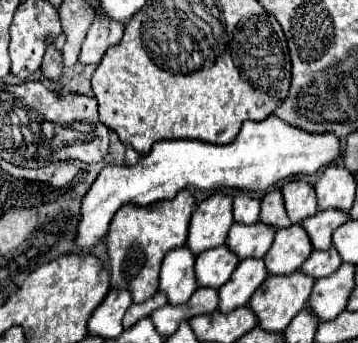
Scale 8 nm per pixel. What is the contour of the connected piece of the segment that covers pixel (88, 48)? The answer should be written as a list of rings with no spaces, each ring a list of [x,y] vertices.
[[[94,17],[80,51],[80,63],[98,65],[108,47],[118,45],[122,33],[124,25],[120,25],[120,21],[104,21],[104,17]]]

